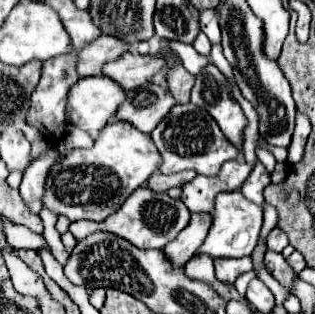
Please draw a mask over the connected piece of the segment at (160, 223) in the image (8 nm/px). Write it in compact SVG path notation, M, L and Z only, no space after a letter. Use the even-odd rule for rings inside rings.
M138 187L126 199L126 203L116 213L106 217L102 223L74 221L70 225L70 231L78 241L94 231L110 231L110 233L116 233L118 237L124 237L126 241L130 241L140 249L164 249L166 243L170 243L188 225L188 221L190 221L190 211L180 199L172 199L166 193L156 193L148 187Z

